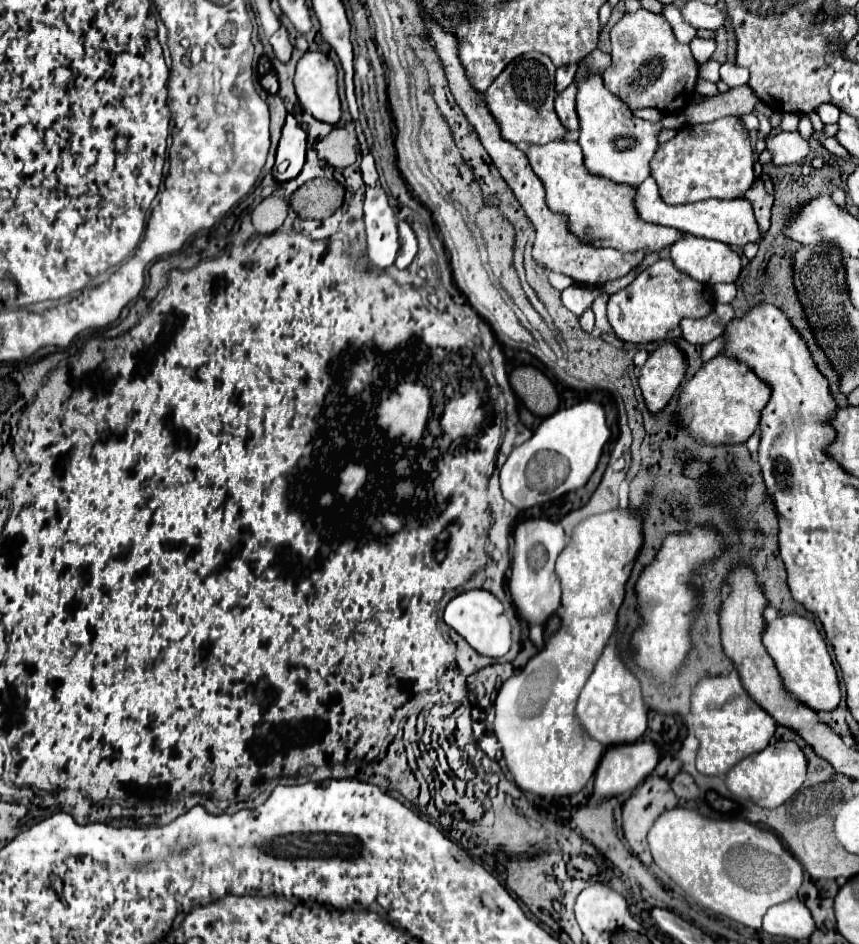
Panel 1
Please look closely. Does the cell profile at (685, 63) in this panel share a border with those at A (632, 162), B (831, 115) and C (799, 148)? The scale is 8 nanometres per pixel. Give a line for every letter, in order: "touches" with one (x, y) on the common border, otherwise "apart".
A: touches (614, 94)
B: apart
C: apart

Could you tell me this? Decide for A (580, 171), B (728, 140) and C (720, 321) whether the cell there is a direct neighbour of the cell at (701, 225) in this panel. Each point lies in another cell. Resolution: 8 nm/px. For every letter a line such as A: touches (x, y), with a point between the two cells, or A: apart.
A: touches (652, 222)
B: touches (687, 203)
C: apart

